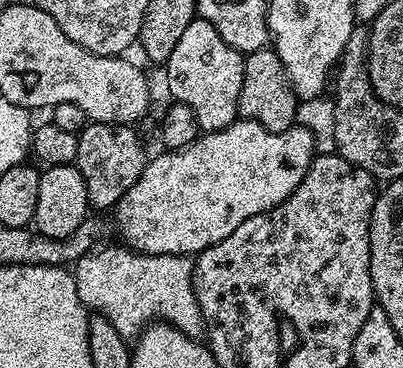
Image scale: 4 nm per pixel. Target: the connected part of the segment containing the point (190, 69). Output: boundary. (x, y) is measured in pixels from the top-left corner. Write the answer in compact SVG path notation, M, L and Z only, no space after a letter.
M195 18L183 35L171 58L163 65L169 79L169 92L178 104L191 106L195 110L195 122L199 122L202 133L223 130L238 119L239 90L243 90L243 66L245 56L236 52L230 44L223 42L219 30L211 22Z

